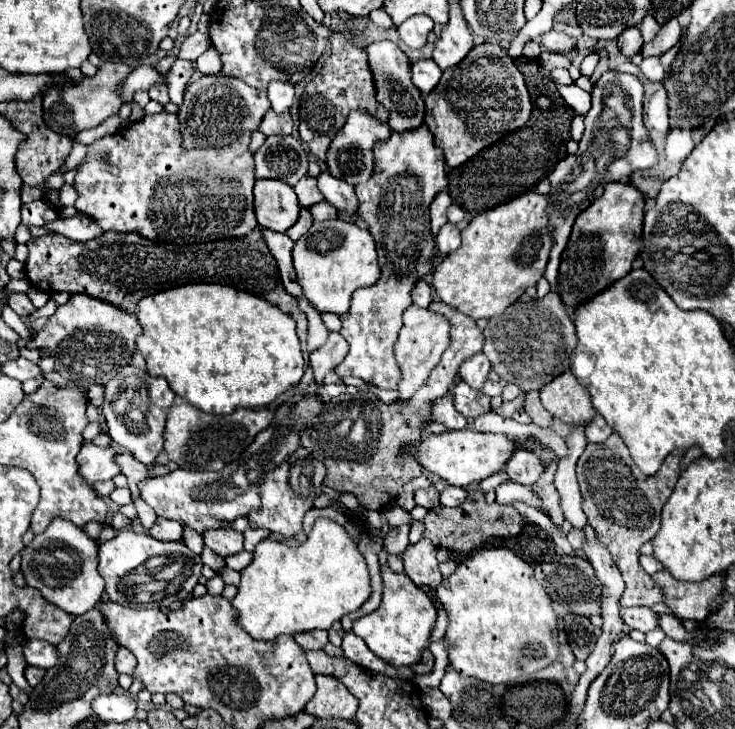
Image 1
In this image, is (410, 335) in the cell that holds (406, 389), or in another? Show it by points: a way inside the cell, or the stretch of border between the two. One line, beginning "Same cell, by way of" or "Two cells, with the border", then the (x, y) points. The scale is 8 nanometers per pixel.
Same cell, by way of (419, 346), (419, 337)

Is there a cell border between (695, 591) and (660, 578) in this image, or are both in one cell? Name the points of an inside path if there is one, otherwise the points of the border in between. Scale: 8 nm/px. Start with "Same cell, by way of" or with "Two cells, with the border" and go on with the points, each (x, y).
Same cell, by way of (677, 584)

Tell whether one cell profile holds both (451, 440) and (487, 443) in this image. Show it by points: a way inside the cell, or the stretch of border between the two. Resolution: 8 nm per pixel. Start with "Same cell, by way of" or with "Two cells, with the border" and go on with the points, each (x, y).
Same cell, by way of (469, 439)

